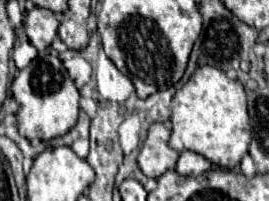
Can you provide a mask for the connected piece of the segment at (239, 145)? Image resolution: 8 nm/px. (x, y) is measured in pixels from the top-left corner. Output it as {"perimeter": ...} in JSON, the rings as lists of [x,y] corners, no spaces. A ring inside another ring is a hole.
{"perimeter":[[[200,66],[190,80],[172,98],[172,136],[170,148],[192,150],[206,156],[212,164],[234,170],[250,144],[250,118],[246,110],[246,92],[238,80],[230,80],[220,68]]]}

